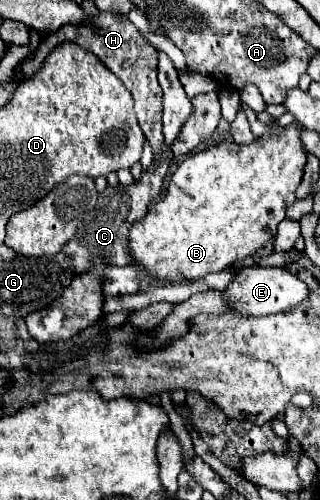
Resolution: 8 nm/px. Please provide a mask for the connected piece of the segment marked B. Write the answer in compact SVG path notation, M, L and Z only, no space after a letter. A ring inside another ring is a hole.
M291 123L277 137L261 137L251 145L225 141L181 161L165 197L131 227L131 265L143 267L155 281L195 281L267 247L287 207L295 203L295 189L303 177L301 129L299 123Z

